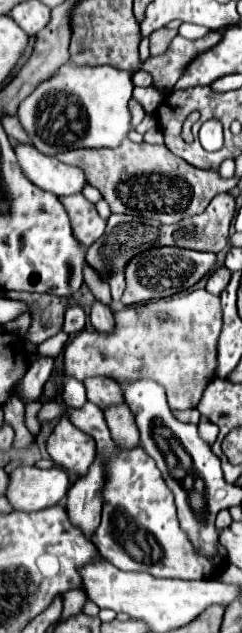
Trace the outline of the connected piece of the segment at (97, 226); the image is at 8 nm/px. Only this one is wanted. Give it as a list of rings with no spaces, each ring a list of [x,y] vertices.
[[[81,193],[59,197],[59,201],[61,201],[61,205],[65,207],[65,211],[69,215],[73,237],[83,247],[89,247],[91,243],[95,243],[105,233],[105,223],[107,221],[103,221],[97,215],[95,205],[89,203]]]

